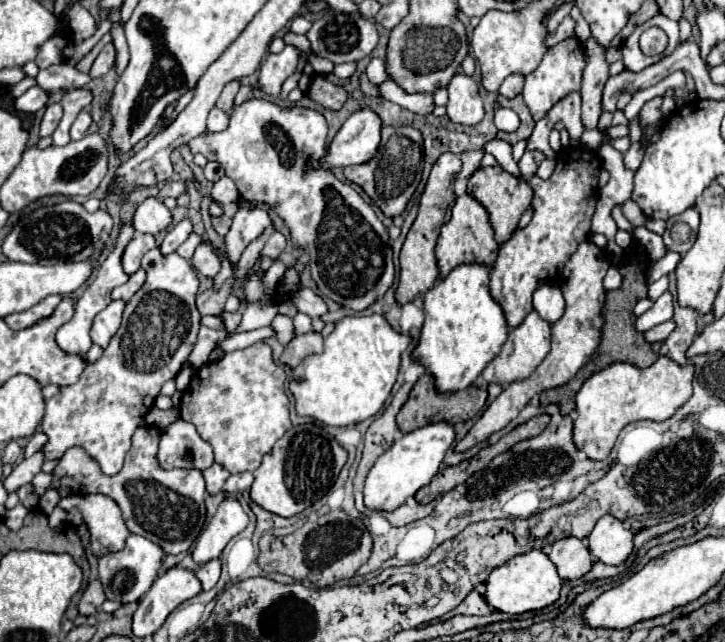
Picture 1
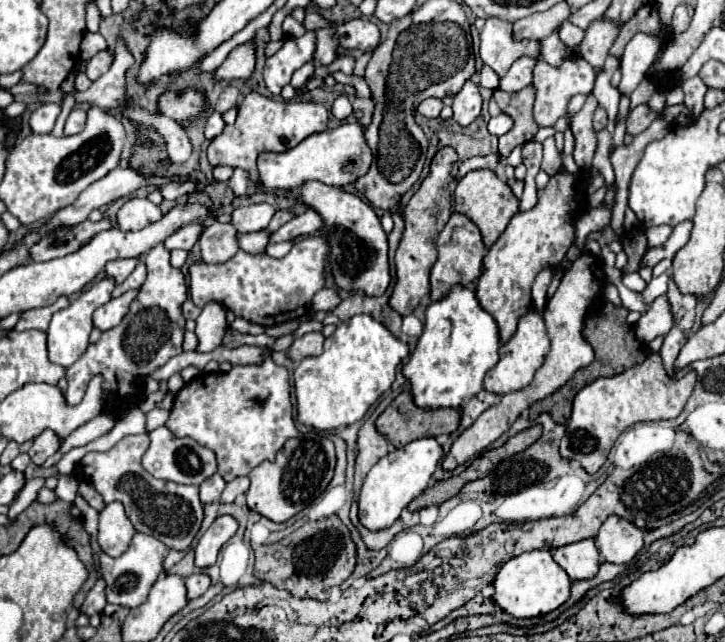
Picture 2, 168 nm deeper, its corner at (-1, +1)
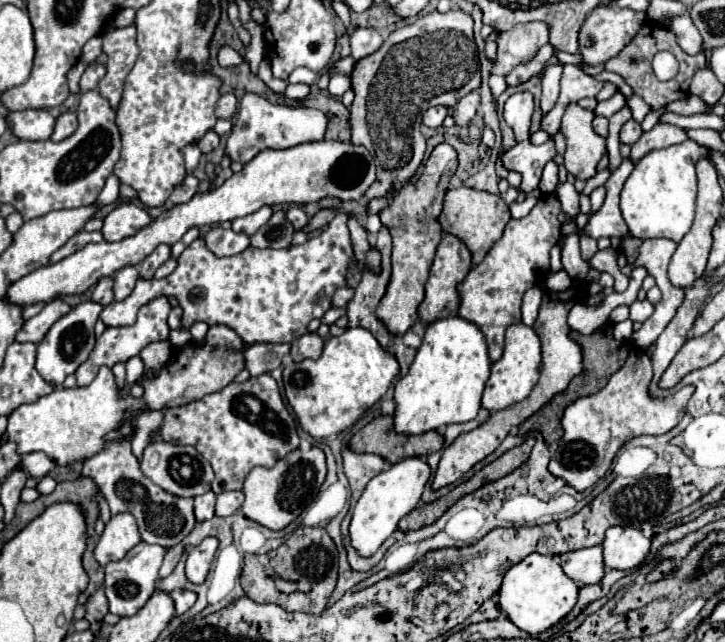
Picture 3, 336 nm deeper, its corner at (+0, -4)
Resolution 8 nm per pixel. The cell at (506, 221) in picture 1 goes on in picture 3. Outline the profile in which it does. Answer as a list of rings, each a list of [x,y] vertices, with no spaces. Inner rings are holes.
[[[460,186],[460,188],[450,188],[446,192],[444,208],[442,208],[442,214],[438,220],[446,234],[454,234],[456,238],[460,238],[466,244],[466,248],[472,254],[472,266],[476,266],[488,254],[492,244],[502,236],[504,226],[510,220],[510,210],[508,210],[506,202],[496,194]]]

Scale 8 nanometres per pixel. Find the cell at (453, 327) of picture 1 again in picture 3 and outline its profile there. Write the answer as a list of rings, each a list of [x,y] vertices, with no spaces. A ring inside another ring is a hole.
[[[448,316],[428,324],[410,372],[398,380],[394,388],[394,430],[398,434],[414,436],[448,424],[474,420],[480,410],[482,390],[490,376],[490,364],[484,336],[472,322]]]

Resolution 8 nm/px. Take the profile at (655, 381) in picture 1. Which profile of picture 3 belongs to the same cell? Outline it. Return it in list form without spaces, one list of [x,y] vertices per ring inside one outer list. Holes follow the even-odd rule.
[[[632,350],[618,372],[614,372],[608,384],[592,394],[578,398],[572,402],[562,416],[562,438],[558,448],[550,460],[550,474],[562,478],[568,486],[578,492],[590,488],[596,480],[600,480],[610,468],[616,452],[630,440],[642,434],[666,434],[672,430],[686,414],[686,404],[694,392],[692,386],[684,386],[674,396],[654,400],[648,396],[648,384],[652,380],[652,362],[650,356],[642,350]]]

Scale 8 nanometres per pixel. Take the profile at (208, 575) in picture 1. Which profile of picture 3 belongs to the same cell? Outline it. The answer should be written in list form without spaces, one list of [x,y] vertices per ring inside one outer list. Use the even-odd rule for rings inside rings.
[[[174,590],[174,592],[170,592],[170,598],[174,600],[176,616],[184,614],[196,602],[196,594],[190,592],[190,590]]]

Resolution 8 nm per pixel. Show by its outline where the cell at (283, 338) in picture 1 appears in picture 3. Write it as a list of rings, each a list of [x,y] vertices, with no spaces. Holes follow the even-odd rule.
[[[256,344],[246,348],[246,368],[250,376],[260,376],[282,364],[282,358],[290,352],[290,344]]]

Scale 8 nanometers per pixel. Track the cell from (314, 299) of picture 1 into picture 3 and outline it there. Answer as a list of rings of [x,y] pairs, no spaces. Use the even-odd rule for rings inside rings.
[[[342,286],[336,294],[334,294],[334,298],[332,298],[332,304],[334,306],[346,306],[348,302],[350,302],[350,298],[354,296],[354,288],[348,288],[348,286]]]

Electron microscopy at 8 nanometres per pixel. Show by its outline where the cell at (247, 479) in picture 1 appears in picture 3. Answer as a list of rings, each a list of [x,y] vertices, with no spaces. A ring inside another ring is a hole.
[[[222,492],[216,500],[216,516],[230,516],[240,510],[244,502],[244,494],[238,492]]]

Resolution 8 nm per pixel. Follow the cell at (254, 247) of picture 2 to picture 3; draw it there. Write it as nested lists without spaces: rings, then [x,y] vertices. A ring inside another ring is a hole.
[[[274,212],[272,218],[252,236],[254,248],[288,248],[294,236],[294,226],[288,222],[286,212]]]

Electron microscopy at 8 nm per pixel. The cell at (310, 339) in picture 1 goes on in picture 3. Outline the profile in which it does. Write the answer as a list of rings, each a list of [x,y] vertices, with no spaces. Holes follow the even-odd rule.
[[[304,334],[300,336],[296,342],[292,342],[292,350],[290,356],[294,362],[306,360],[306,358],[318,358],[320,352],[324,348],[324,340],[318,334]]]

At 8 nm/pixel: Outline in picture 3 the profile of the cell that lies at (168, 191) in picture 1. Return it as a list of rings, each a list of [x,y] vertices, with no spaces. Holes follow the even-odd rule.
[[[188,174],[188,176],[184,178],[184,182],[174,188],[174,192],[172,192],[172,196],[170,196],[170,204],[184,204],[184,202],[188,202],[196,192],[198,192],[198,178],[192,176],[192,174]]]

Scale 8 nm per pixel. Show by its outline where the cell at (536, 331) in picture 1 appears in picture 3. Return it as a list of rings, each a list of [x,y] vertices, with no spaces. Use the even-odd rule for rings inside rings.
[[[524,324],[508,326],[504,354],[490,368],[490,378],[488,378],[484,394],[482,394],[482,406],[490,412],[496,412],[496,410],[504,410],[512,404],[522,402],[538,382],[540,354],[542,354],[540,352],[540,338],[536,336],[536,332],[530,326],[524,326]]]

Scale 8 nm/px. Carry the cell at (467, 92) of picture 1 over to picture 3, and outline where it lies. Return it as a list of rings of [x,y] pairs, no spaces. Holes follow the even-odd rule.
[[[478,90],[466,94],[466,96],[454,106],[454,114],[452,114],[454,122],[456,122],[458,126],[468,126],[470,120],[476,116],[478,106],[480,106],[480,94],[478,94]]]

